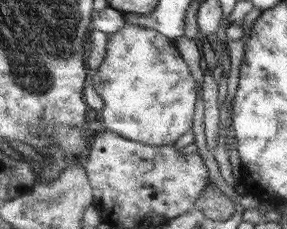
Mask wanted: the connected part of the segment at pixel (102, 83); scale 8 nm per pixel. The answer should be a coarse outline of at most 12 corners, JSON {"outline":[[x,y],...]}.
{"outline":[[124,24],[91,76],[105,131],[174,144],[196,80],[173,39]]}

